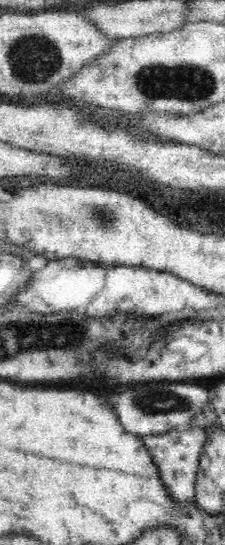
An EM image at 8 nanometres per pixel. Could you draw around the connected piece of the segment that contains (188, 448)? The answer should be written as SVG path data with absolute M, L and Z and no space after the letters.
M185 423L179 427L169 428L167 431L144 435L141 441L149 454L150 461L157 468L162 489L169 498L169 506L173 508L174 515L178 519L191 517L192 507L197 506L197 473L201 451L205 444L205 429L195 423Z

